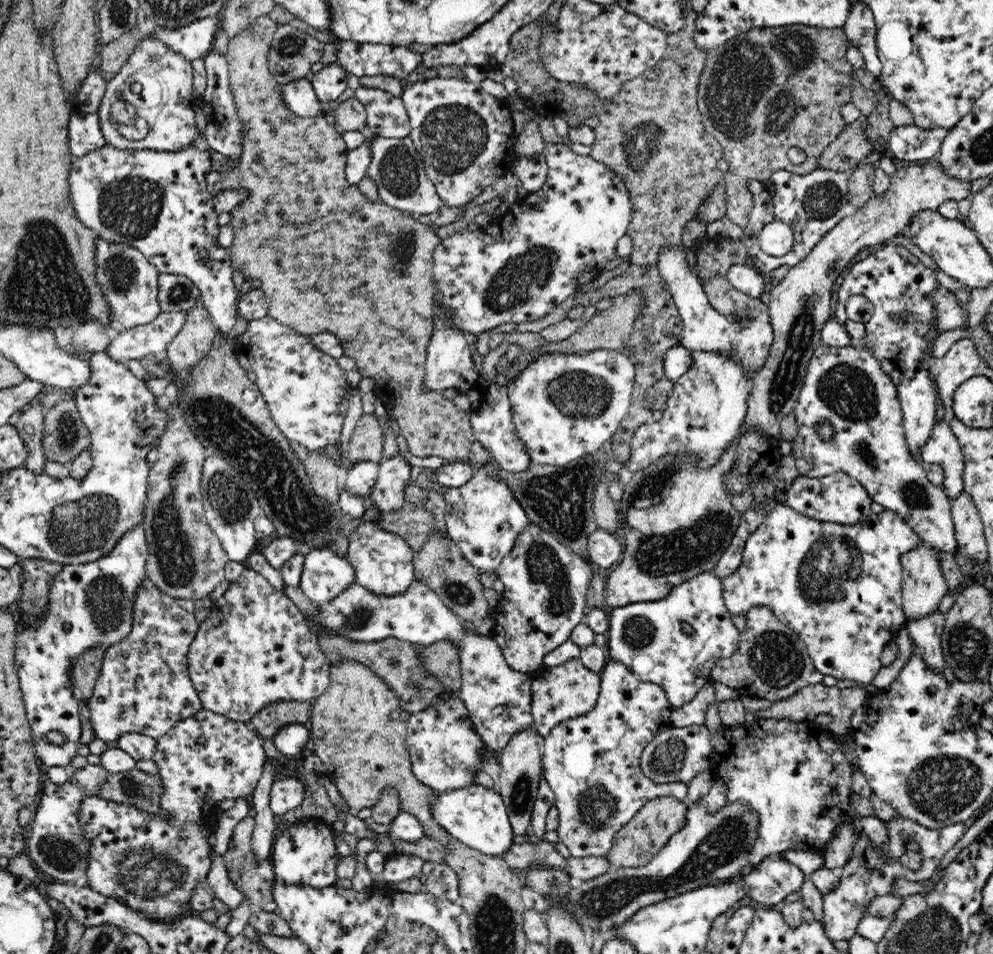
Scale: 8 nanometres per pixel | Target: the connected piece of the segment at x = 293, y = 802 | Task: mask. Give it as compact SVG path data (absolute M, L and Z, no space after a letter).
M288 778L276 781L270 792L270 810L278 816L298 808L304 800L306 786L301 778Z

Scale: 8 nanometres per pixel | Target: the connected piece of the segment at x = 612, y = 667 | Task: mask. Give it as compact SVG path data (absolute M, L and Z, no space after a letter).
M610 659L610 661L606 663L606 666L604 666L599 675L601 676L601 690L594 708L592 708L592 710L588 710L586 714L578 714L578 716L574 716L574 718L568 718L568 720L564 720L564 722L556 724L556 726L546 734L546 736L540 736L542 739L542 776L546 779L548 785L550 785L552 791L554 791L554 805L559 810L560 826L558 826L556 832L558 833L558 837L560 837L560 842L563 842L564 846L569 848L572 857L604 857L604 854L610 850L610 846L614 844L614 839L616 838L617 833L621 830L623 824L626 824L626 822L628 822L628 820L630 820L630 818L632 818L640 808L651 800L660 797L674 797L674 799L682 801L682 803L687 802L688 783L682 782L681 780L664 784L655 783L642 773L639 763L641 754L644 752L646 745L654 740L660 732L668 731L673 727L671 719L672 707L670 707L669 702L667 702L665 691L660 686L651 684L651 682L642 682L638 677L636 677L636 675L634 675L634 673L628 670L626 665L614 659Z

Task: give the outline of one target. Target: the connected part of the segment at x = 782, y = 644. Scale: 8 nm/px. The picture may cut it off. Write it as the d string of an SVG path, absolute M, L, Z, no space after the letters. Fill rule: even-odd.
M754 607L746 615L747 626L740 634L738 650L728 658L719 660L711 672L711 680L743 692L748 697L766 699L772 703L788 700L808 685L823 682L824 675L813 665L805 642L786 627L767 607Z

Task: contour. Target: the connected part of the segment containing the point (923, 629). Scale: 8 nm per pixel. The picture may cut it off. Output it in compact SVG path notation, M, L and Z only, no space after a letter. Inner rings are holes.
M937 608L929 616L910 620L904 626L909 632L911 641L914 640L914 644L917 646L914 652L922 656L927 666L936 672L942 672L945 665L941 647L945 624L945 614L942 614Z

